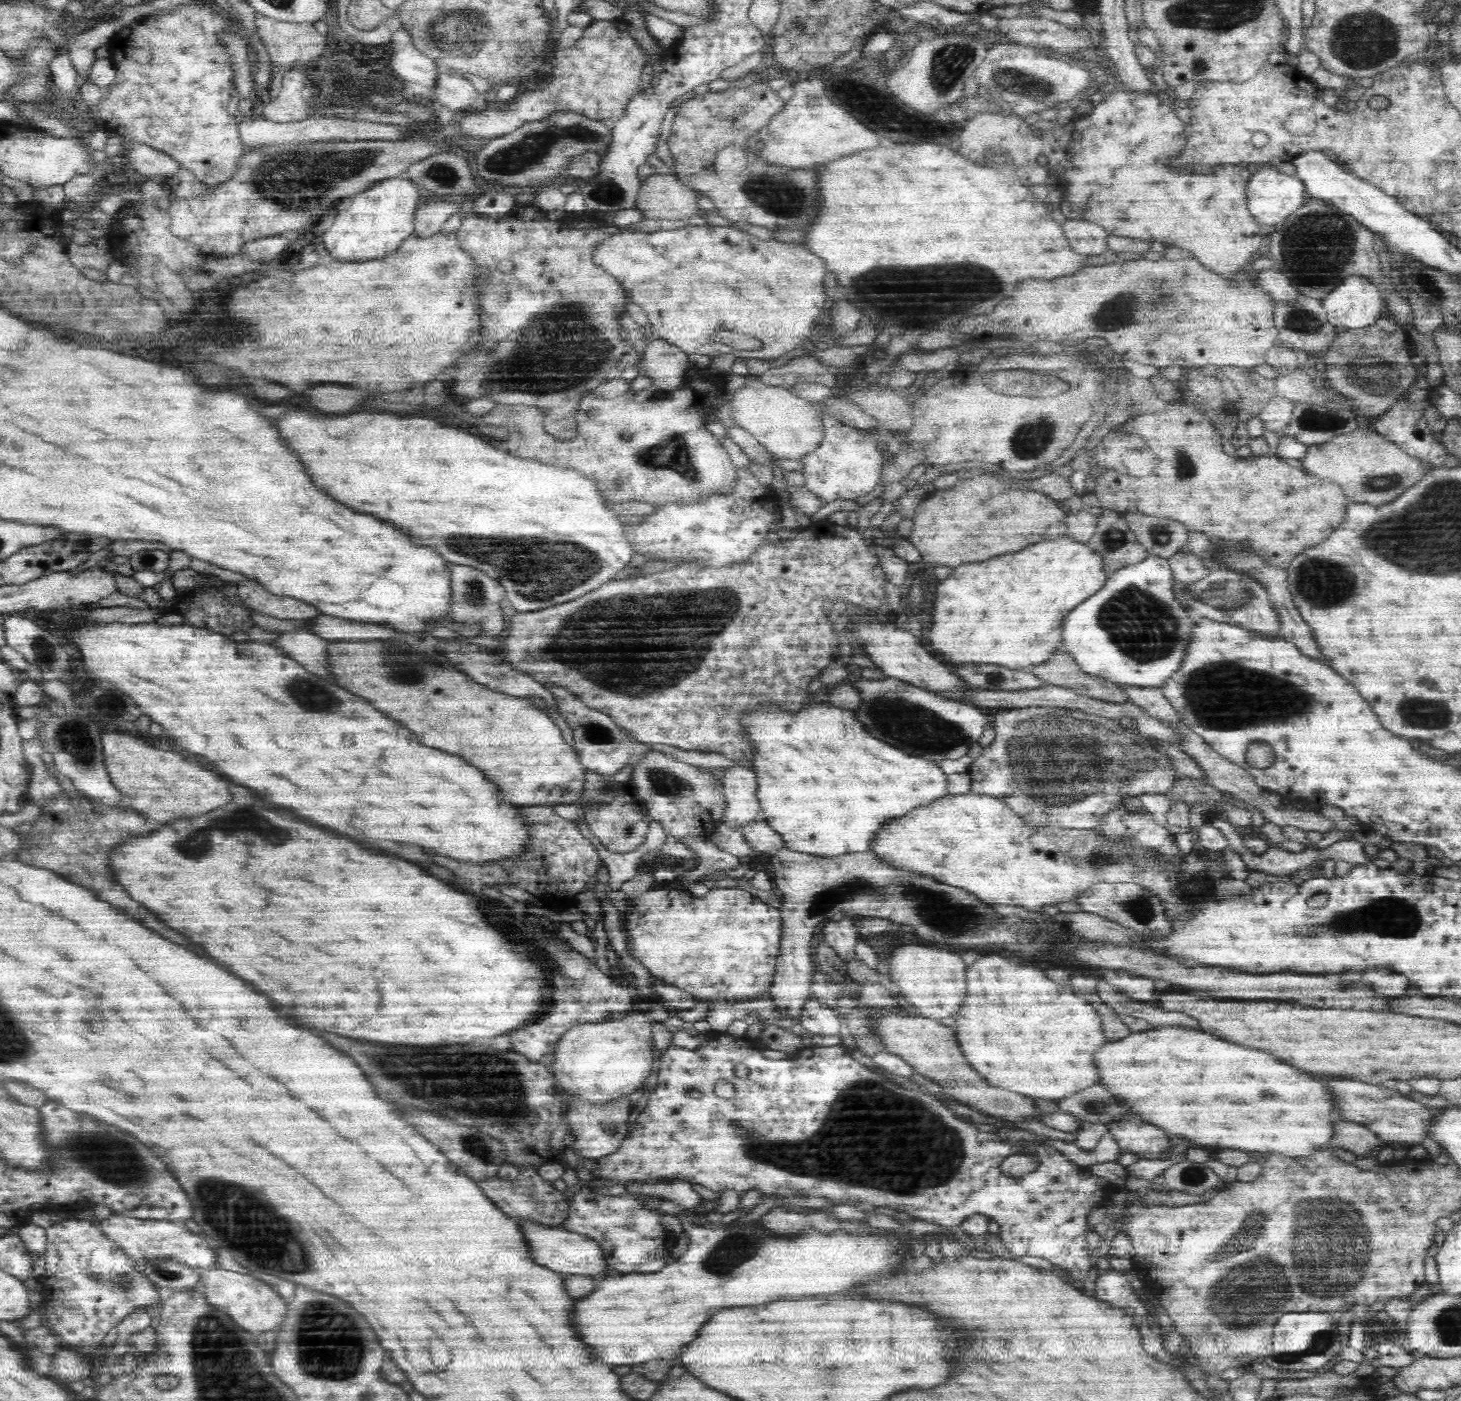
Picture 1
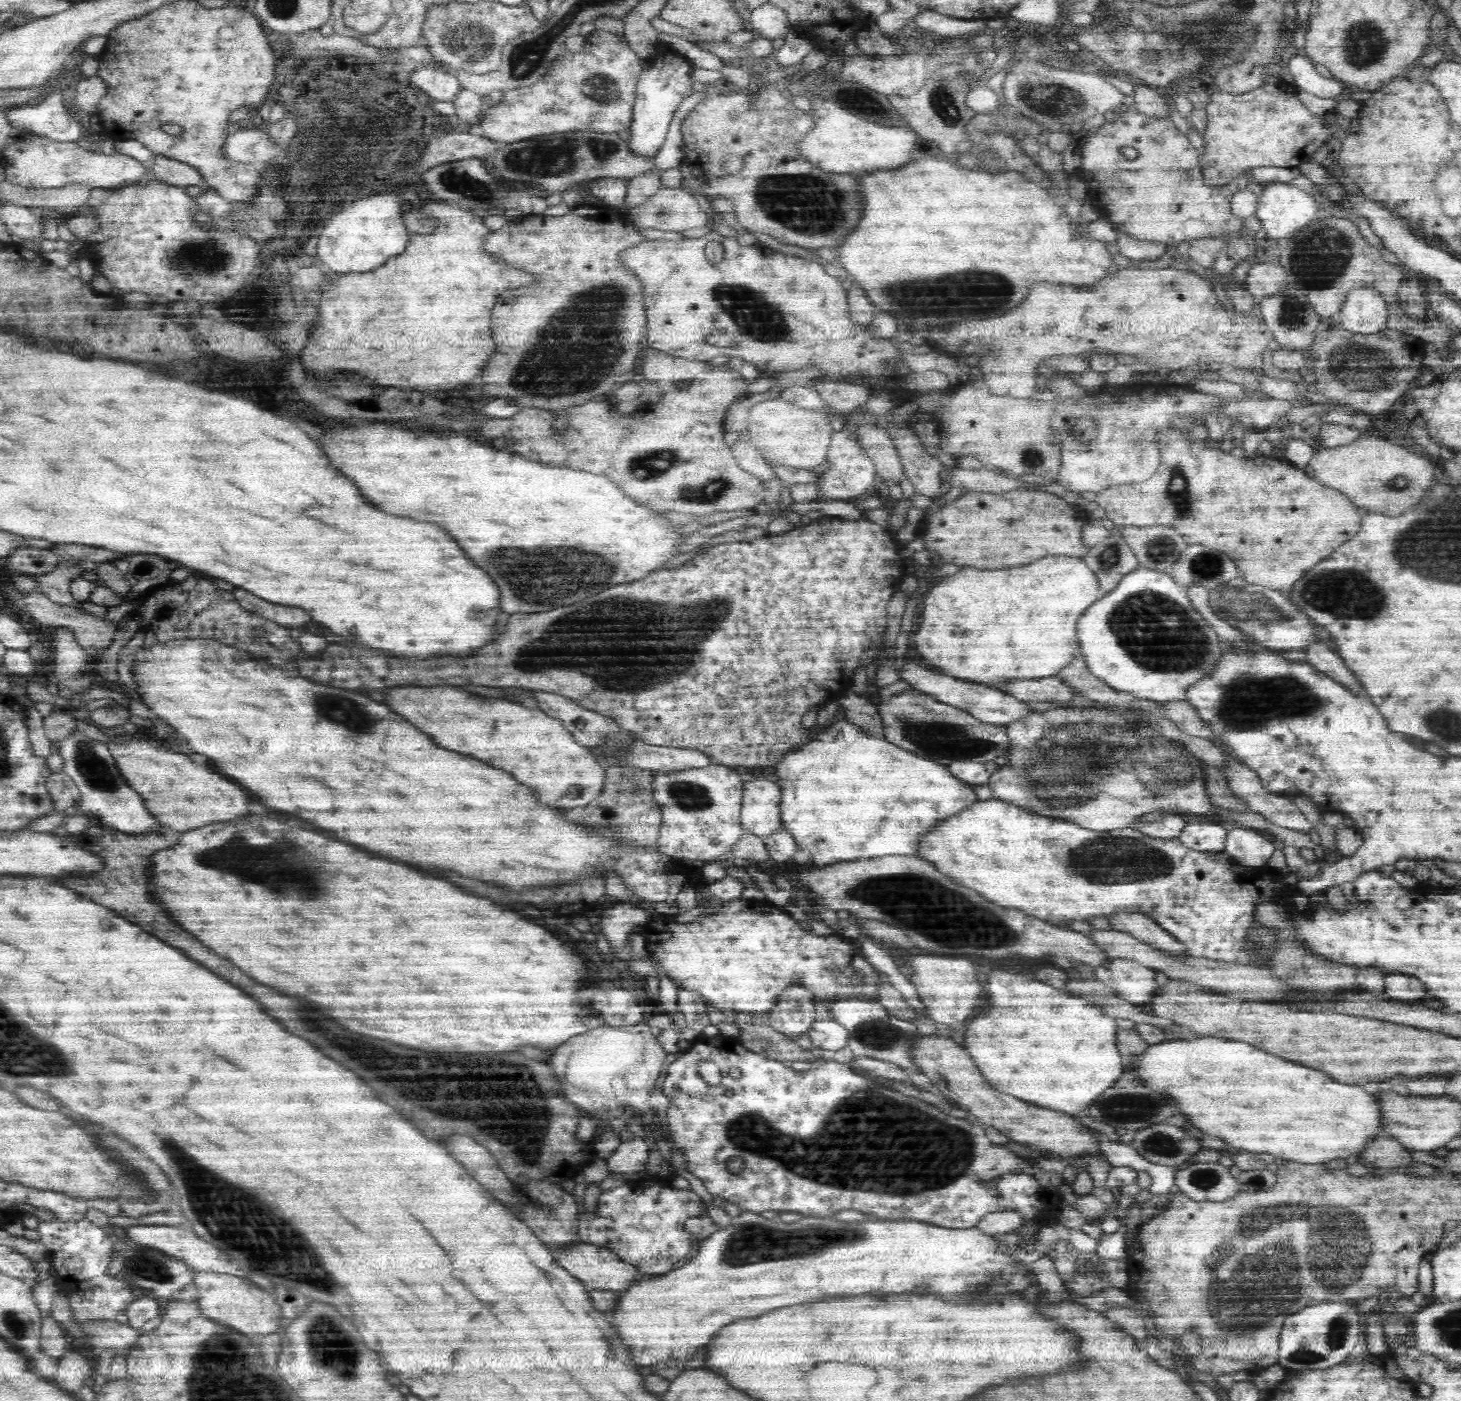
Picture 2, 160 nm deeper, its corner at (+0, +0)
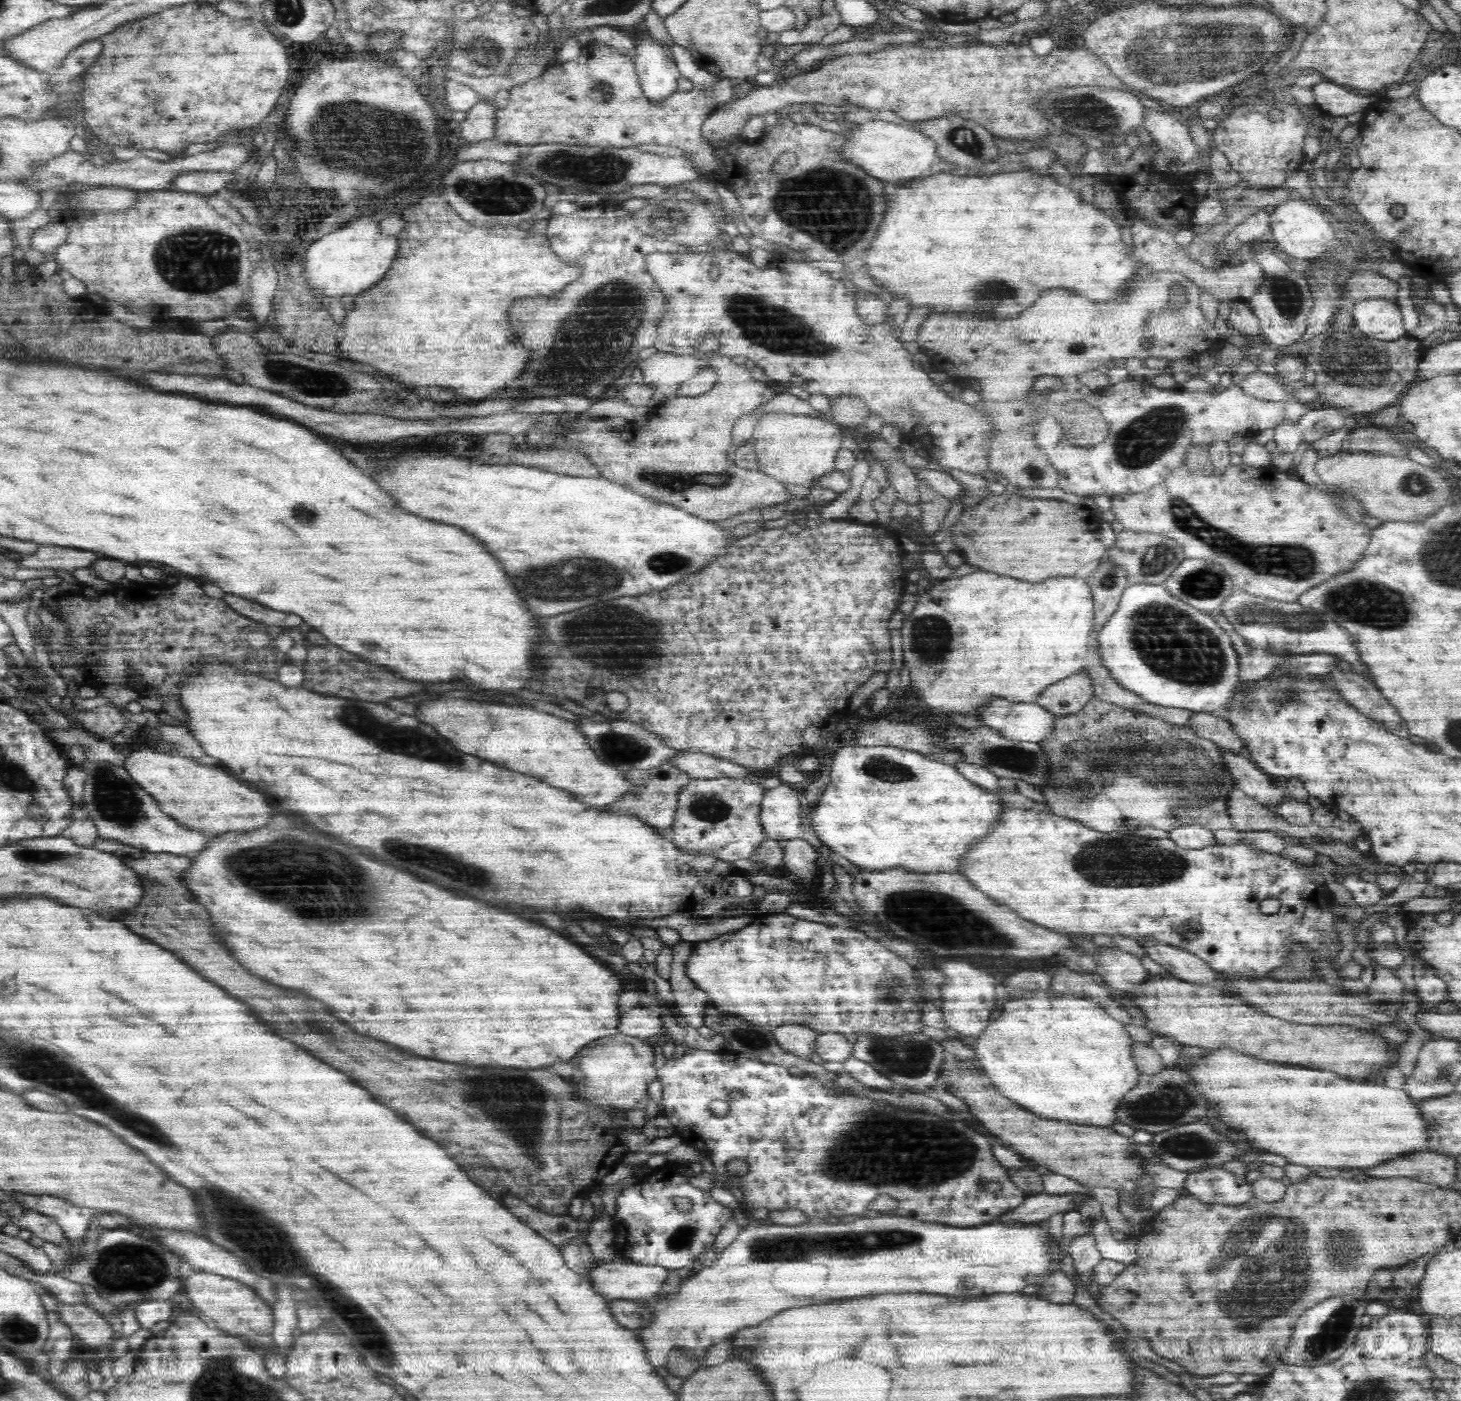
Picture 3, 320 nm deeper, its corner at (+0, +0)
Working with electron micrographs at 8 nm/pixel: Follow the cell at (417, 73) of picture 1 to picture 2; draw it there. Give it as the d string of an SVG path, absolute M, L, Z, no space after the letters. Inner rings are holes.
M423 62L423 66L410 72L410 80L422 93L437 101L452 101L461 90L459 80L432 65Z

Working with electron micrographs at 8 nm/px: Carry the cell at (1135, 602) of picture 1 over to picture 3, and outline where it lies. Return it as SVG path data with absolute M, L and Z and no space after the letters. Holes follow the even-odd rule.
M1130 583L1123 590L1118 610L1110 616L1110 622L1094 634L1094 644L1098 649L1096 662L1106 668L1118 686L1160 706L1216 713L1224 700L1232 696L1239 678L1238 657L1230 637L1204 611L1174 596L1165 583Z

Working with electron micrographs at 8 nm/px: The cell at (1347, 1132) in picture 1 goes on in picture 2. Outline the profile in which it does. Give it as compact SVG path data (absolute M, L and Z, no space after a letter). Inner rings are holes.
M1378 1134L1370 1142L1366 1142L1360 1156L1364 1160L1368 1160L1370 1164L1383 1169L1405 1167L1411 1162L1408 1152L1396 1140L1386 1138L1386 1136L1378 1136Z

